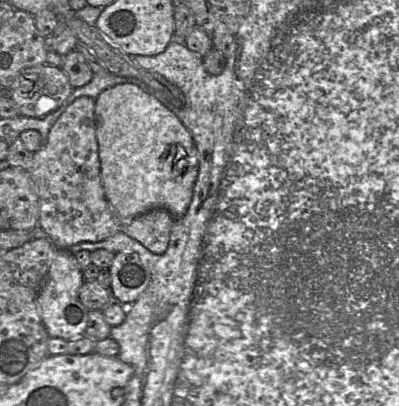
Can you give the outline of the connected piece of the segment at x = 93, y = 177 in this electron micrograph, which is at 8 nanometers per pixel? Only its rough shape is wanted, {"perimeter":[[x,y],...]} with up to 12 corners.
{"perimeter":[[95,99],[66,108],[26,171],[56,248],[124,233],[154,254],[174,218],[121,222],[104,195]]}

